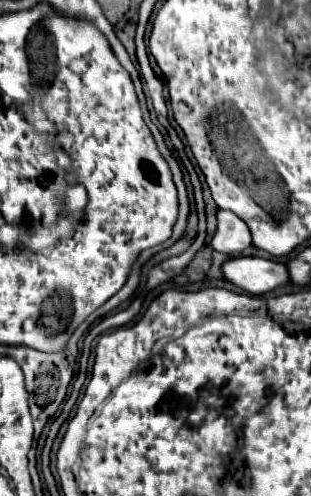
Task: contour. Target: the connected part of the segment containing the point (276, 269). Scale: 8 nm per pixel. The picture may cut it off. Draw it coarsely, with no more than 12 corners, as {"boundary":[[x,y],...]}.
{"boundary":[[250,256],[226,260],[222,274],[248,294],[288,282],[284,264]]}

